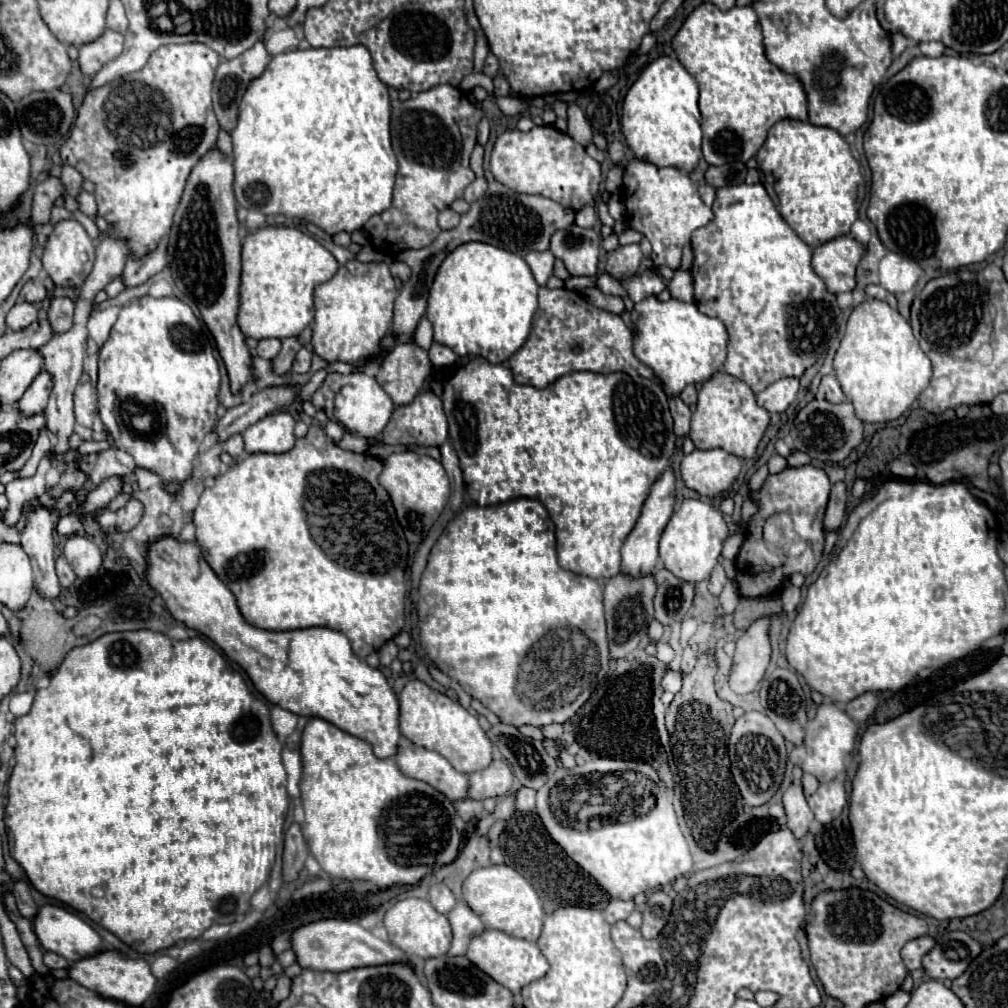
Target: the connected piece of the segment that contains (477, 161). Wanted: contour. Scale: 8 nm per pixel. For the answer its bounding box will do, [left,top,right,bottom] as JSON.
[471,144,483,178]

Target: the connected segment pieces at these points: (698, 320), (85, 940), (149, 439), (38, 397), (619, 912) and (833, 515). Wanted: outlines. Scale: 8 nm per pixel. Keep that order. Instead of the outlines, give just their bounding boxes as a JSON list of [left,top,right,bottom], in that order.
[[635,296,729,396],[33,904,103,962],[97,296,219,492],[17,370,51,414],[603,900,635,924],[823,482,847,532]]

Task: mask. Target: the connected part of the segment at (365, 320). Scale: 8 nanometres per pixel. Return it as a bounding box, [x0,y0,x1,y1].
[313,260,397,364]

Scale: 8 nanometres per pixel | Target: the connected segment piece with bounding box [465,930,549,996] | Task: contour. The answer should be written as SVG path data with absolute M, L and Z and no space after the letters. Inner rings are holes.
M485 930L483 934L475 936L475 940L471 940L469 950L465 954L477 968L481 968L485 974L489 974L495 982L503 984L507 990L511 990L515 996L519 996L521 988L541 976L545 976L549 964L547 958L541 954L539 946L535 942L529 940L521 940L521 938L513 938L501 930Z

